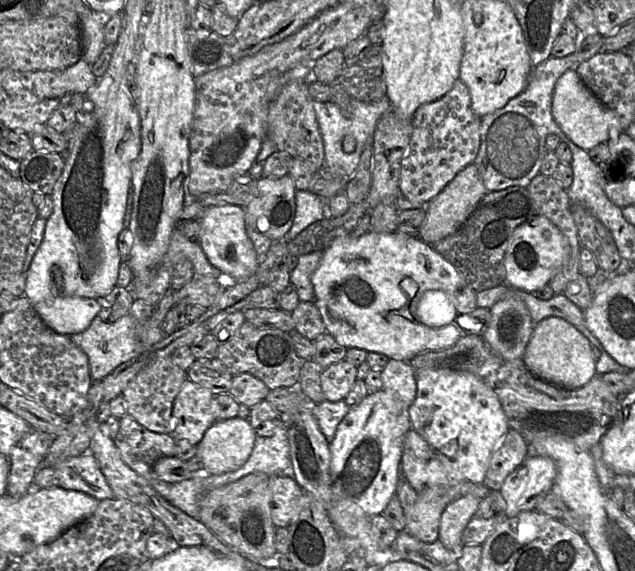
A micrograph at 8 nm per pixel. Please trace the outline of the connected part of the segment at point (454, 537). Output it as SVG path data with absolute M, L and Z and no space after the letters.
M467 495L450 503L444 510L438 540L449 550L460 552L464 546L462 534L470 519L477 511L480 499Z

